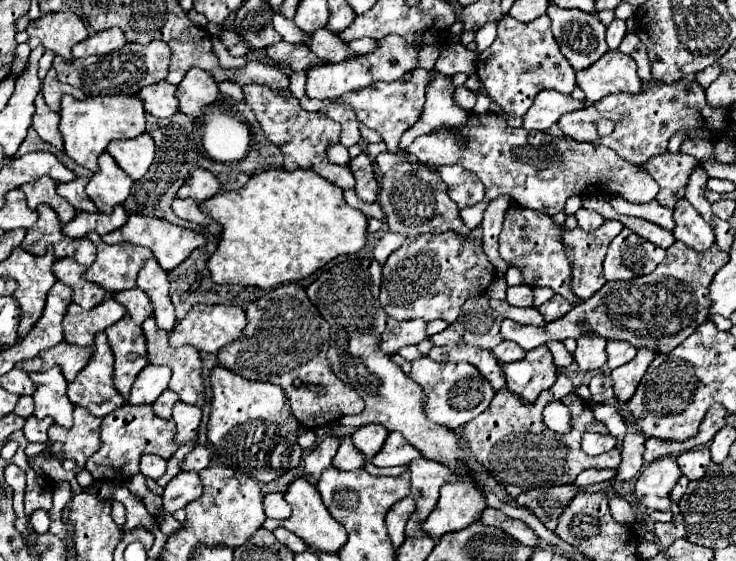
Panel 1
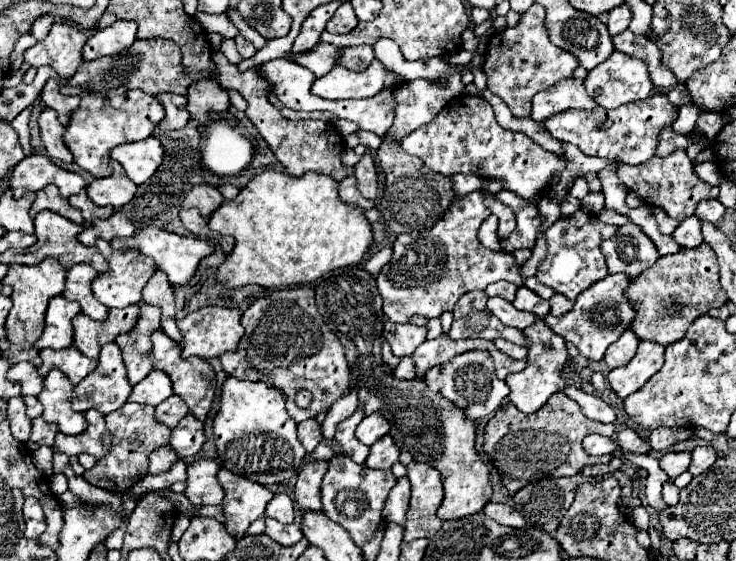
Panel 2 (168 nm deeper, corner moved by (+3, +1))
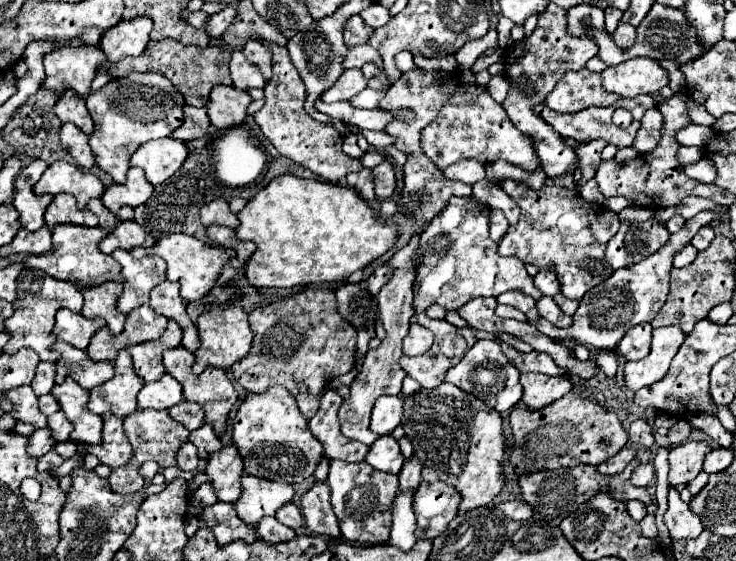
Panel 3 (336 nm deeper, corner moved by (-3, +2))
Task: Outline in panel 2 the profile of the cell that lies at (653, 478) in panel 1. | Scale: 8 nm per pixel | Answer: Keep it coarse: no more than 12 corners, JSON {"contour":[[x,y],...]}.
{"contour":[[665,453],[659,465],[671,479],[687,471],[691,453]]}

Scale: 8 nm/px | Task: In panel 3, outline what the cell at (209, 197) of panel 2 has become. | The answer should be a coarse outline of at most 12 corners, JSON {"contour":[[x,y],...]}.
{"contour":[[223,198],[201,208],[205,226],[219,224],[233,230],[237,216]]}

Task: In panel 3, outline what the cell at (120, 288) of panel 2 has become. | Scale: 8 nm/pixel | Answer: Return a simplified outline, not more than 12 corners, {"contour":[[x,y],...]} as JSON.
{"contour":[[115,250],[121,264],[123,296],[117,310],[129,314],[149,302],[149,292],[165,280],[163,258],[135,260]]}

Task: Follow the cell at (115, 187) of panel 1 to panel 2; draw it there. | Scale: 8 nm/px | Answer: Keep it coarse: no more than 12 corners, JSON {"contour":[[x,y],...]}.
{"contour":[[117,161],[109,177],[93,179],[87,195],[99,207],[119,209],[137,185]]}

